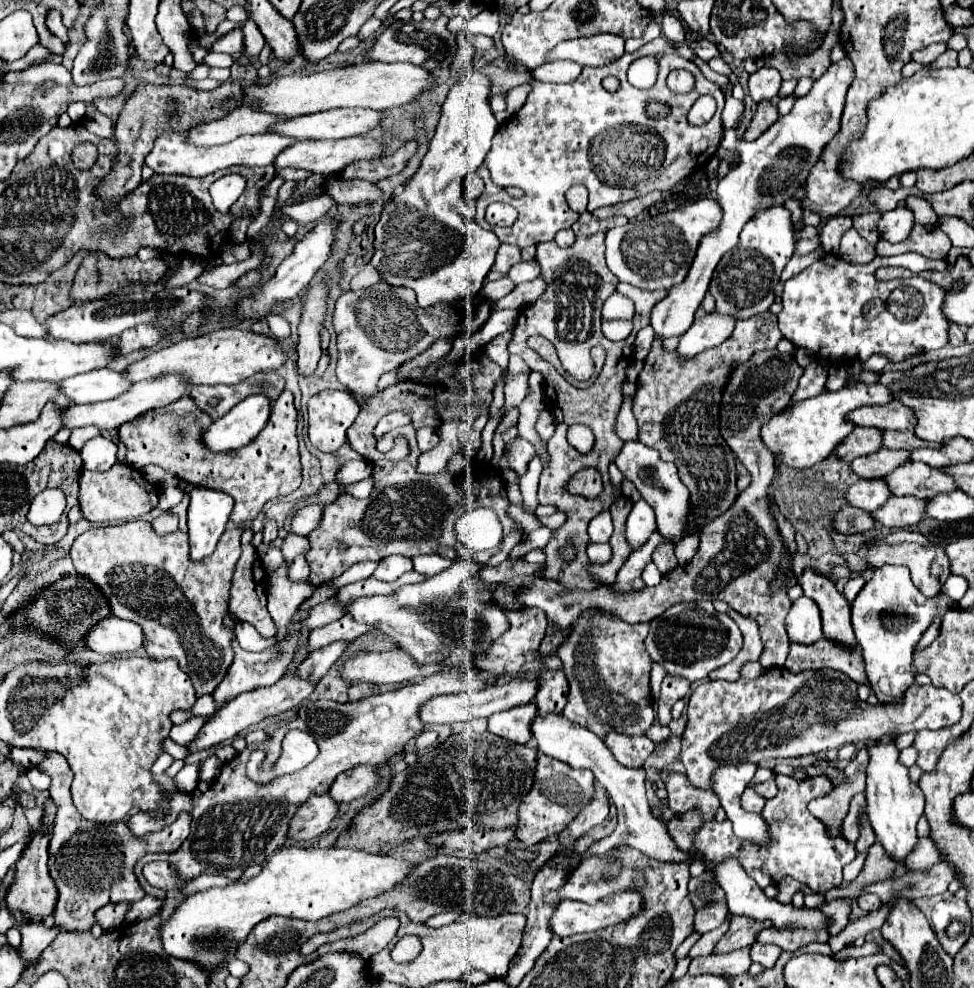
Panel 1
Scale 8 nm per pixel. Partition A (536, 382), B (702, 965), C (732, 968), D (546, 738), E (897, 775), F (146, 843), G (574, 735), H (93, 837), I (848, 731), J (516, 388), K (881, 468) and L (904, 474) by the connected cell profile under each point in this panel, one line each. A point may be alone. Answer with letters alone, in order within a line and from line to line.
A
B C
D G
E
F H
I
J
K
L

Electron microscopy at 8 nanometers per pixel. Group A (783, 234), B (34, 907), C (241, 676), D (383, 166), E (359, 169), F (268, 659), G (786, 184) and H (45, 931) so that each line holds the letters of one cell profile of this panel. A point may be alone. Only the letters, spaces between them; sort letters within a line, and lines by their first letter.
A
B
C F
D E
G
H

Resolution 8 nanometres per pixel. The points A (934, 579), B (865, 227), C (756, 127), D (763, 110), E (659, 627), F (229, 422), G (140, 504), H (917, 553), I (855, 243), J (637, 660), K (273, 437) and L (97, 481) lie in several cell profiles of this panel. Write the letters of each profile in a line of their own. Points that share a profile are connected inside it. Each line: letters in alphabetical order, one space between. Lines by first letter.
A H
B
C D
E
F
G L
I
J
K

